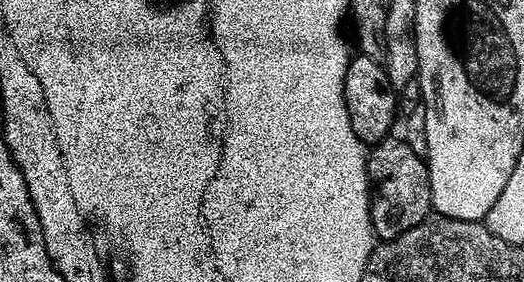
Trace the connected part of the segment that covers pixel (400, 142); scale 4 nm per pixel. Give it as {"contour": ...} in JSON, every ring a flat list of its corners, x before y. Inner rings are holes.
{"contour":[[390,137,372,144,367,162,371,184,369,212,373,222,373,233,378,240,399,237,407,233,407,229,429,218,433,211,429,165,423,156,415,153,415,149,411,149,411,145,405,143,404,138]]}

